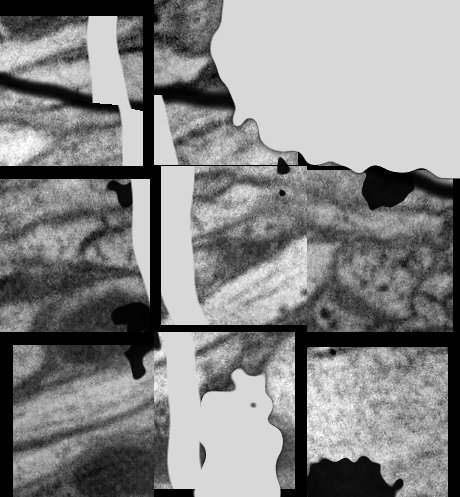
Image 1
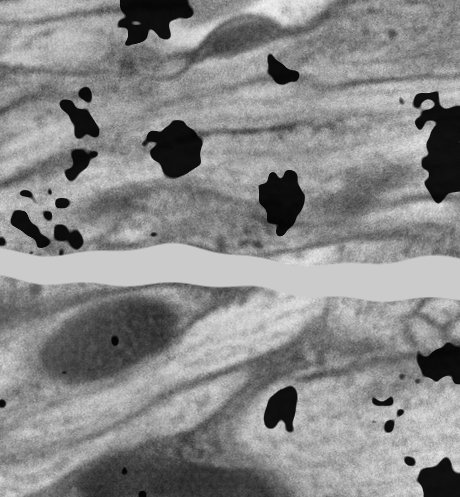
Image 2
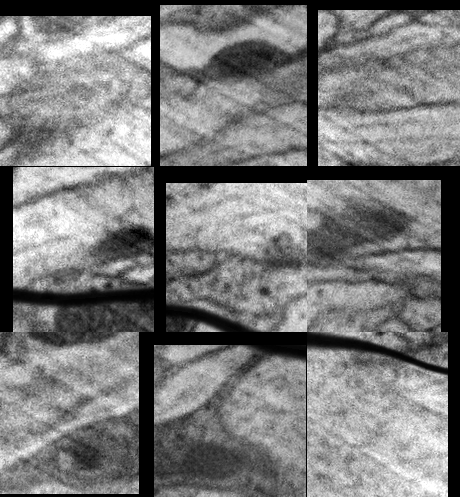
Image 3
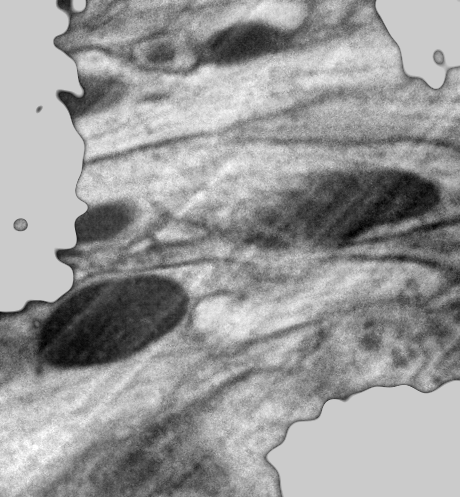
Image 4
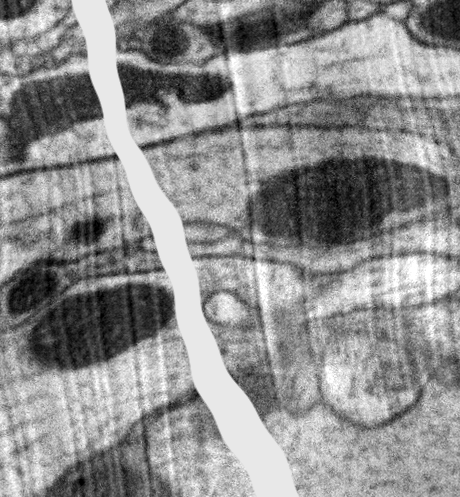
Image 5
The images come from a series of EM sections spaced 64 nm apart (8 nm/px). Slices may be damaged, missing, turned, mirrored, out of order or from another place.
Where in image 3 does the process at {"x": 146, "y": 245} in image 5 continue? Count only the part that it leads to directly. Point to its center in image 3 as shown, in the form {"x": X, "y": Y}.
{"x": 181, "y": 264}

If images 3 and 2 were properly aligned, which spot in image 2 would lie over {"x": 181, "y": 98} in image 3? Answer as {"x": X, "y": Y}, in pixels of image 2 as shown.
{"x": 177, "y": 71}

